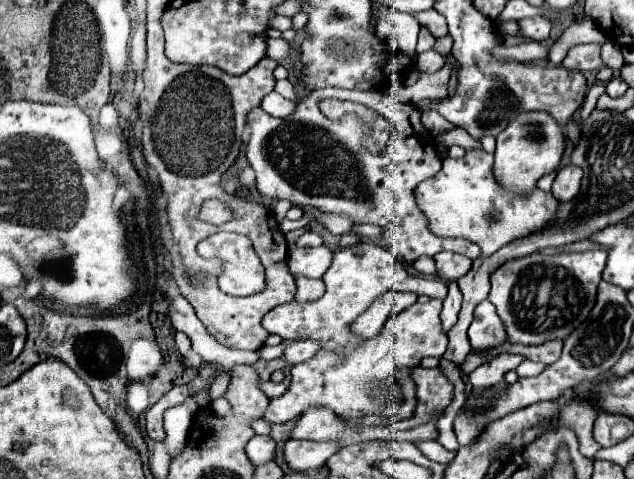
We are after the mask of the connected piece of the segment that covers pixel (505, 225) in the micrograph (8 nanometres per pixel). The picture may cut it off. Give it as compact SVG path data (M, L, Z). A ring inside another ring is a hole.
M477 149L467 151L459 159L445 159L443 169L435 177L419 183L419 189L415 191L419 209L427 213L431 233L463 237L469 241L475 239L473 243L481 247L483 257L491 257L511 241L553 225L553 217L559 207L559 201L541 189L535 189L527 201L519 201L519 197L515 197L515 193L507 193L507 189L499 189L499 185L491 181L491 161L493 155Z

